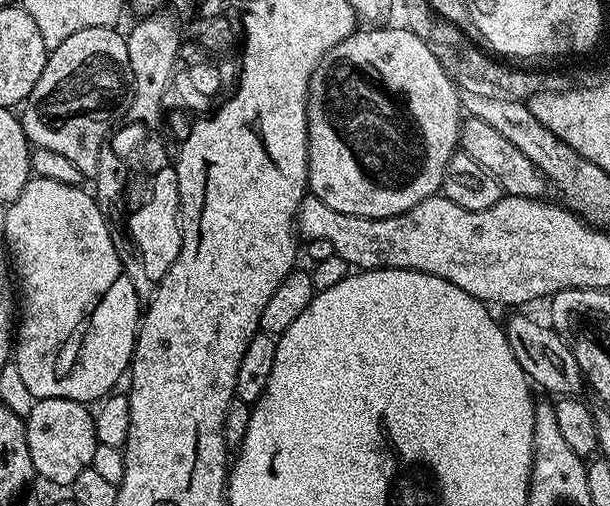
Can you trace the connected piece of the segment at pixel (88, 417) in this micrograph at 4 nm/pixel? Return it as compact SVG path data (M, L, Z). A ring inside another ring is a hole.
M61 397L37 399L33 409L26 415L29 453L33 457L33 469L40 480L48 479L63 489L70 488L73 481L91 465L99 444L95 436L95 417L86 403L69 401Z

